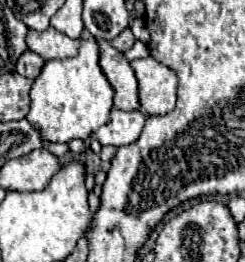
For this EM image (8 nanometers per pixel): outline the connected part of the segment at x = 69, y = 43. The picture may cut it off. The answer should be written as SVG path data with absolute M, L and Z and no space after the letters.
M49 27L45 31L29 31L27 33L27 47L41 55L45 61L49 59L67 59L77 55L79 49L79 41L67 37L65 33L59 33L57 29Z

